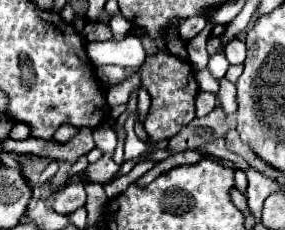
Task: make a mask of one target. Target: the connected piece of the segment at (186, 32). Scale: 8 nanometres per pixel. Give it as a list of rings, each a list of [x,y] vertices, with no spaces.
[[[197,16],[197,18],[187,18],[177,26],[177,36],[187,44],[189,40],[193,40],[203,28],[205,28],[207,20],[205,16]]]

